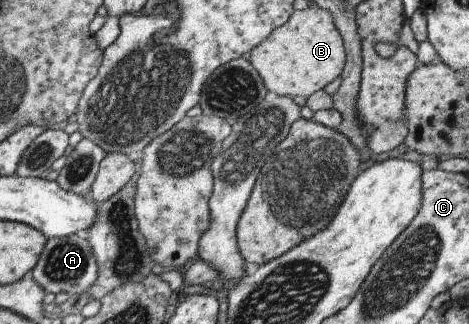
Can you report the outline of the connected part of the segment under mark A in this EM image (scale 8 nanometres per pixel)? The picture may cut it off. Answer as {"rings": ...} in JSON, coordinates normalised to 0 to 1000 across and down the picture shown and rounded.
{"rings":[[[177,725],[111,731],[100,738],[92,778],[62,843],[87,889],[109,907],[143,901],[149,910],[181,907],[209,855],[209,815],[194,750]]]}

